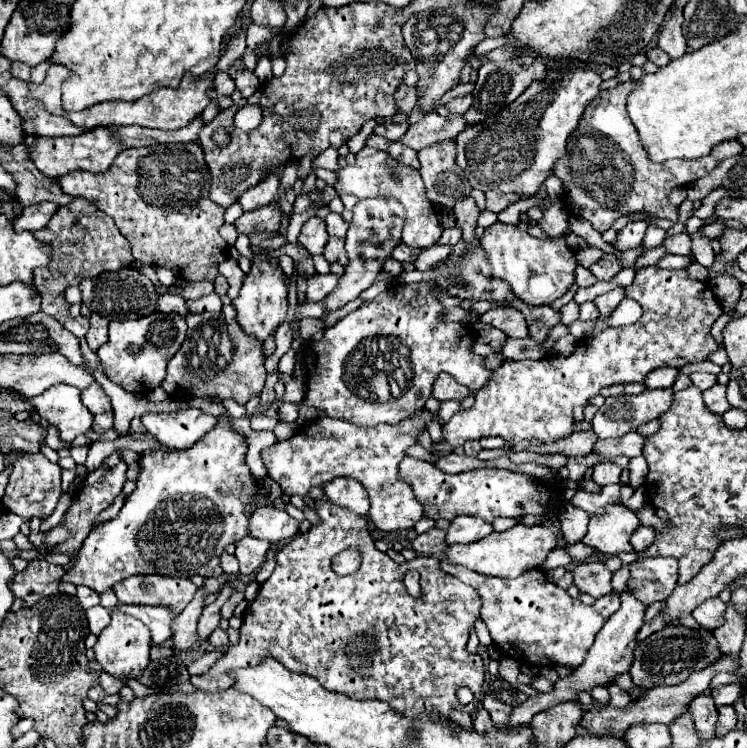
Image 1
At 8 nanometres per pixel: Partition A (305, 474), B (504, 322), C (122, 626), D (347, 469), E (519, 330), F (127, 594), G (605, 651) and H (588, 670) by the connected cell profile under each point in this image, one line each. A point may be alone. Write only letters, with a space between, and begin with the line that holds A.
A D
B E
C
F
G H

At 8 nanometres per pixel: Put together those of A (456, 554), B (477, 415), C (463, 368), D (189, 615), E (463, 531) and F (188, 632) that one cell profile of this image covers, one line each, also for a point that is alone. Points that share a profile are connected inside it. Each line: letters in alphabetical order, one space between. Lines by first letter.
A
B
C
D F
E

